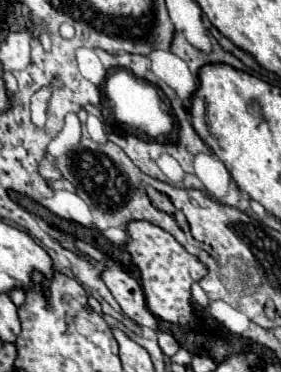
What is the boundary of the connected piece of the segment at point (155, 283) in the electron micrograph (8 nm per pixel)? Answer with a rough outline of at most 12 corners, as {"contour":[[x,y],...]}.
{"contour":[[133,221],[127,251],[147,309],[195,325],[191,283],[207,271],[167,231]]}

